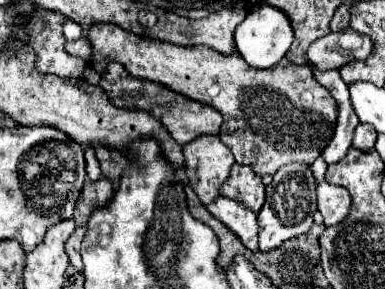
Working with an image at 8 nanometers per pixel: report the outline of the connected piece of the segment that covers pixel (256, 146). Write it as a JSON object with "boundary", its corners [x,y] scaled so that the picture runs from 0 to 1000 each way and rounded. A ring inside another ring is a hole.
{"boundary":[[[247,87],[231,100],[226,135],[242,156],[242,197],[231,225],[252,253],[268,253],[288,211],[304,211],[304,218],[319,218],[319,232],[345,266],[418,287],[455,322],[470,322],[501,349],[517,349],[564,377],[579,398],[579,439],[569,453],[569,481],[600,516],[616,564],[652,571],[657,592],[673,599],[678,612],[709,606],[725,578],[745,564],[808,571],[849,509],[870,453],[875,356],[860,343],[860,322],[813,266],[797,225],[766,225],[745,197],[735,197],[704,239],[662,239],[662,232],[647,232],[621,183],[574,190],[532,156],[465,163],[449,149],[361,128],[304,87]]]}

